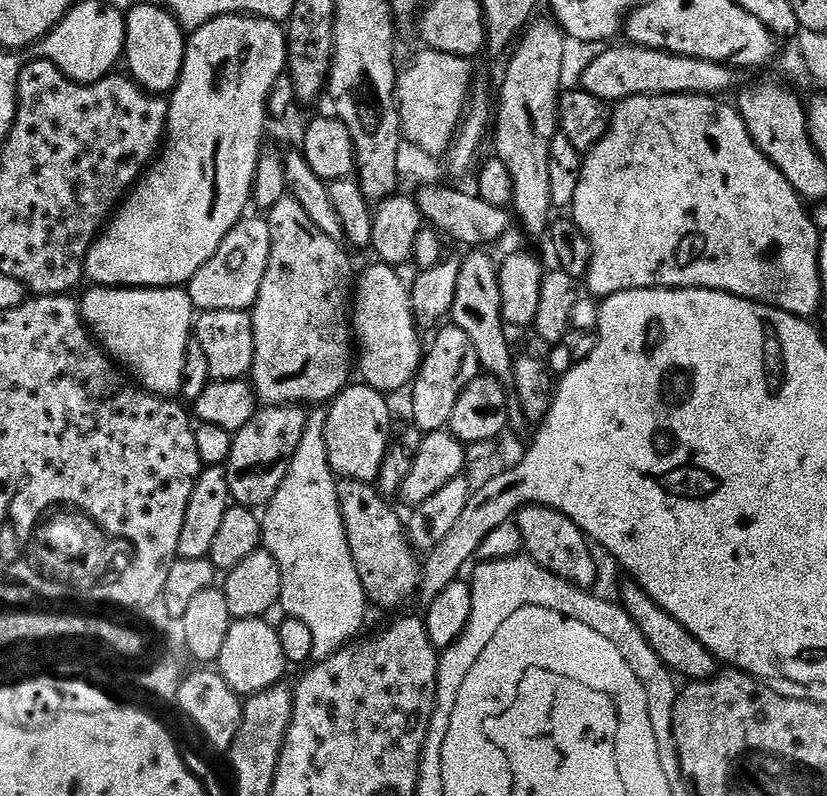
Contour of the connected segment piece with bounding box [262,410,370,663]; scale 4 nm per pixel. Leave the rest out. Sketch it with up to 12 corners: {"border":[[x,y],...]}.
{"border":[[327,411],[309,415],[263,547],[279,607],[312,660],[361,635],[370,601],[350,554]]}

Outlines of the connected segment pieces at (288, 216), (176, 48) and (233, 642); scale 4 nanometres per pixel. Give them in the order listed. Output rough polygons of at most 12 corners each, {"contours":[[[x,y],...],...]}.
{"contours":[[[291,194],[267,213],[250,383],[324,406],[354,372],[354,272]],[[167,7],[126,16],[127,71],[145,92],[180,80],[186,32]],[[264,618],[233,620],[218,661],[237,696],[273,688],[288,660]]]}

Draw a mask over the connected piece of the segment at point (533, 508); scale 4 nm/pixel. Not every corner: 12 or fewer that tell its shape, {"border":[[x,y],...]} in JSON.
{"border":[[526,504],[523,551],[576,588],[595,589],[596,556],[566,514]]}

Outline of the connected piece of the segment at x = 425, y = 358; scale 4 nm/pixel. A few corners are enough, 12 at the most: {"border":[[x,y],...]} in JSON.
{"border":[[444,326],[410,385],[420,434],[445,431],[482,372],[464,331]]}

